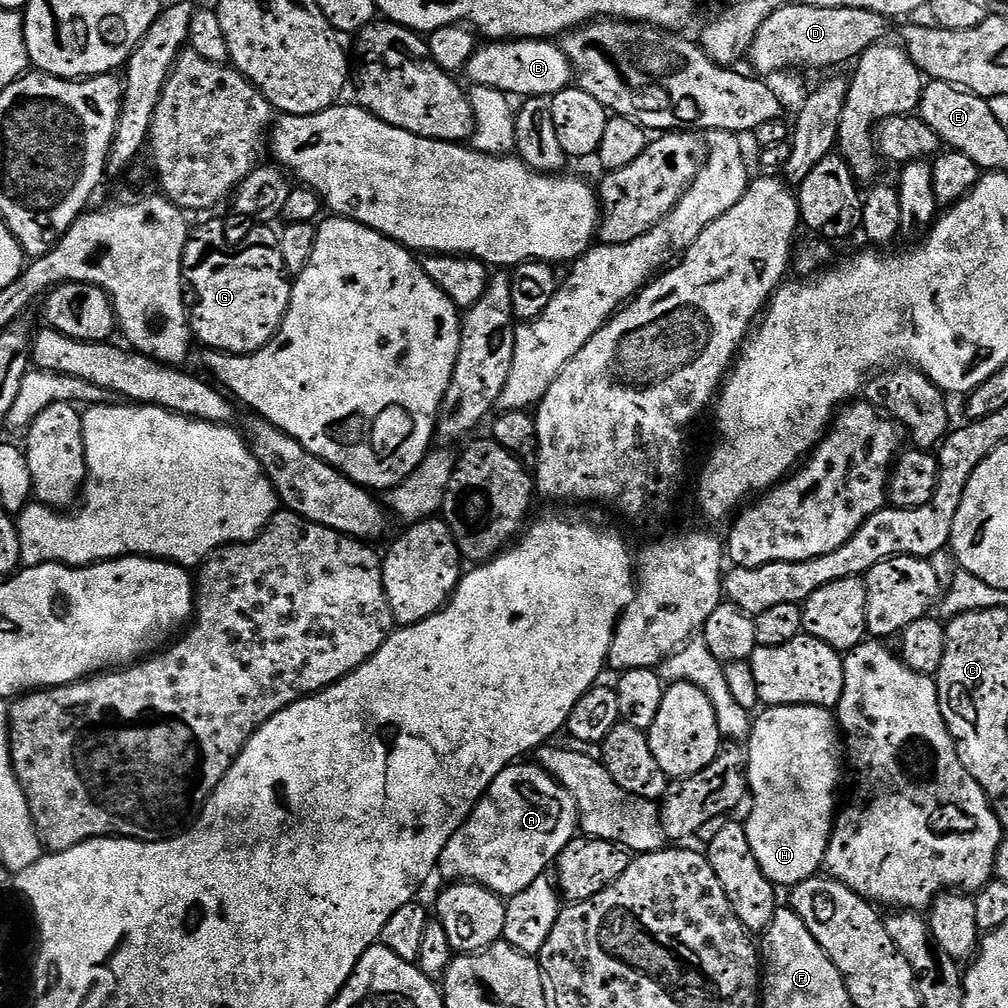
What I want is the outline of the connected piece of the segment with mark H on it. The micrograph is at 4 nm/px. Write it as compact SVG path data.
M773 705L765 707L751 721L746 751L750 804L752 800L752 813L746 819L750 850L754 850L758 866L762 866L763 873L772 884L780 888L791 888L811 879L824 862L828 839L832 836L832 825L838 815L836 787L840 784L842 733L835 715L827 708Z

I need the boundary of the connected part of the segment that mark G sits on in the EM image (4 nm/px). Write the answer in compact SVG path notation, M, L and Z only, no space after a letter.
M212 220L205 228L191 233L182 258L184 279L187 287L196 291L197 304L190 308L192 335L208 350L215 350L234 356L250 356L264 348L275 338L292 297L292 284L282 262L282 250L277 229L272 226L252 226L241 240L231 244L224 240L224 224Z

